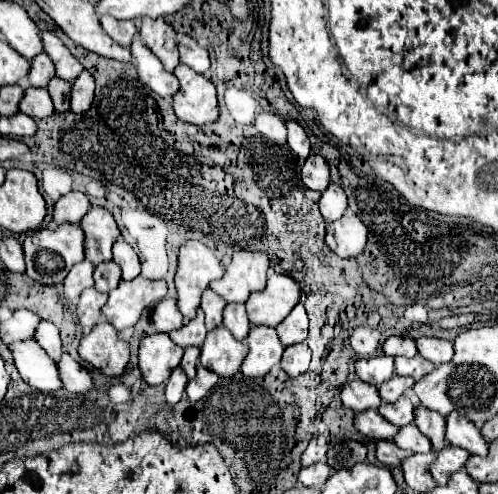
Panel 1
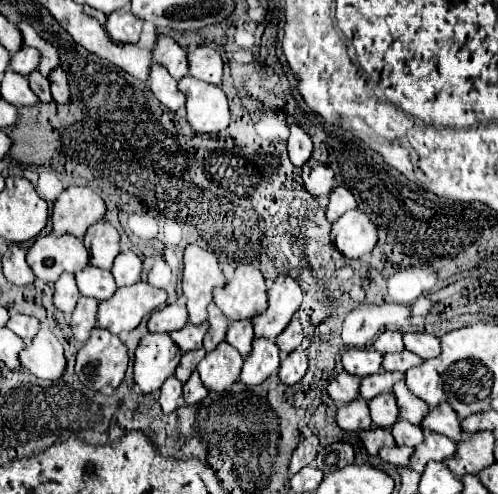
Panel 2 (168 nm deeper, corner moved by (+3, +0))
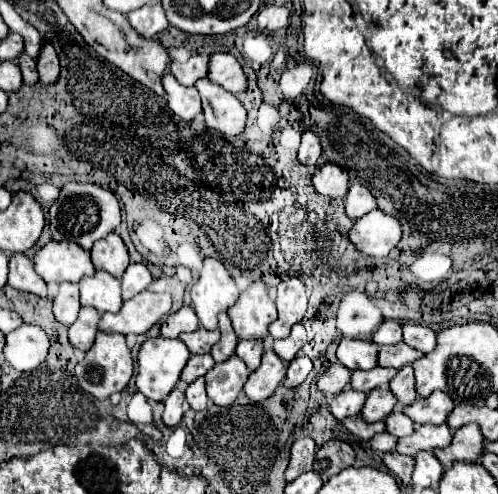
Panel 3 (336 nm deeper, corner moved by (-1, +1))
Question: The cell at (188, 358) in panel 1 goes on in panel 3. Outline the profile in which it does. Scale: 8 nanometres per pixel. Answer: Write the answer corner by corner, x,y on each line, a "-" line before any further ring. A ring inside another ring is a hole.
210,354
190,356
190,360
188,360
188,364
184,366
180,378
182,378
186,384
190,384
190,382
194,382
196,378
204,376
204,374
208,372
208,368
212,368
212,366
214,366
214,360
212,360

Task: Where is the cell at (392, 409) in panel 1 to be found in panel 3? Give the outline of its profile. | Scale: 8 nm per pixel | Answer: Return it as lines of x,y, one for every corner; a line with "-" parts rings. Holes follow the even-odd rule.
376,388
376,392
368,394
368,398
366,398
362,418
366,422
386,420
386,416
394,412
396,402
398,400
396,400
396,396
392,396
392,390
390,388

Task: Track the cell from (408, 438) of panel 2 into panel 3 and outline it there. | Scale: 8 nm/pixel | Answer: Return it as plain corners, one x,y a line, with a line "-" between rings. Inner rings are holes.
396,410
396,412
392,412
392,416
388,416
386,428
392,436
404,438
404,436
410,436
414,432
414,422
404,412

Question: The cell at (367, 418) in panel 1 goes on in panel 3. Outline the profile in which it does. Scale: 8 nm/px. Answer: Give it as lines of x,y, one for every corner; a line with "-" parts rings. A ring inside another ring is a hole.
346,388
344,392
340,392
330,408
332,408
332,416
336,420
344,420
344,418
350,418
350,416
360,416
362,408
364,408
364,402
366,402
366,394
364,392
356,392
352,388

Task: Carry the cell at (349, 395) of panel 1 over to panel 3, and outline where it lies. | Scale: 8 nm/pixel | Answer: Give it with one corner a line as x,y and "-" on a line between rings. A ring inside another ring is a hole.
340,362
338,364
332,364
318,378
318,390
324,392
326,396
330,396
330,394
336,396
336,394
340,394
350,384
350,376
352,376
352,372
346,366
342,366

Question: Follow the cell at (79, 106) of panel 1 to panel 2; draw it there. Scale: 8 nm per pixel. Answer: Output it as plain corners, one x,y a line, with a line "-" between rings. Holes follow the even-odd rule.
56,67
52,69
52,73
48,75
48,81
50,81
50,91
52,91
52,97
54,101
58,103
66,103
70,99
70,93
68,93
68,77
66,73

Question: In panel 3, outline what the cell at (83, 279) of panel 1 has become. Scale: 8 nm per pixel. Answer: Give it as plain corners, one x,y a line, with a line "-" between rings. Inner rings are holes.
72,282
60,284
60,292
54,298
56,320
70,326
78,318
78,310
80,310
80,292
78,292
76,284
72,284

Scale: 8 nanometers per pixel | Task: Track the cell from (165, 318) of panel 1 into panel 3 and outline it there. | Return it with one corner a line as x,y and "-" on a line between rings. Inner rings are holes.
182,306
178,312
166,316
160,324
160,334
164,338
178,338
182,332
192,332
198,330
200,322
198,316
194,314
192,306

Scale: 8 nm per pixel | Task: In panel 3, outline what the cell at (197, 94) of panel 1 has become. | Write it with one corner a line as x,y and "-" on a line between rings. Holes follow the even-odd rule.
208,78
198,80
196,90
202,96
204,122
210,130
216,130
224,136
236,136
244,130
246,110
234,94
210,82

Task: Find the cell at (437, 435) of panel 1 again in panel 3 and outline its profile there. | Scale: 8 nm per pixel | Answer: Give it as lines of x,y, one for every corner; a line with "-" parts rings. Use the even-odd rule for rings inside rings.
404,366
398,376
390,382
390,388
394,392
394,396
398,398
398,402
402,406
410,406
416,402
418,398
418,392
416,392
416,386
414,386
414,372
412,372
412,366

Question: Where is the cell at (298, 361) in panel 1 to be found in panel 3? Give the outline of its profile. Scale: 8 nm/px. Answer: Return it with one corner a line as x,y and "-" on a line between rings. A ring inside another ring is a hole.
306,354
296,356
288,366
288,372
286,372
286,378
284,378
284,386
286,388
296,388
298,384
302,384
306,380
310,370
312,370
312,360

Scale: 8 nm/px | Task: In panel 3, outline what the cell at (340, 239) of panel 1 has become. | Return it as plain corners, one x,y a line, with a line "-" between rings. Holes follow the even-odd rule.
372,210
354,222
348,236
358,252
382,258
388,256
388,252
398,244
402,230
396,218
380,210

